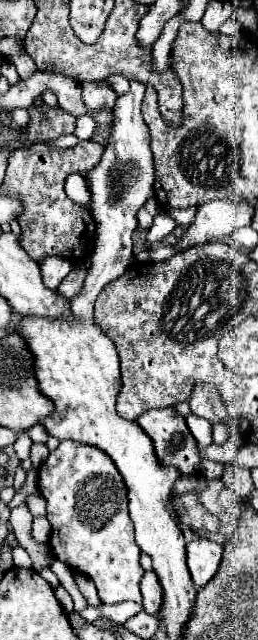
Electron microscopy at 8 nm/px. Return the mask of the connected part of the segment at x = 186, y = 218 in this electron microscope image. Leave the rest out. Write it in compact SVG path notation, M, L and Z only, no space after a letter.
M191 206L191 208L185 208L185 210L167 210L167 212L173 216L173 220L175 220L177 224L181 224L181 226L189 226L189 224L193 222L193 218L195 218L197 208Z

